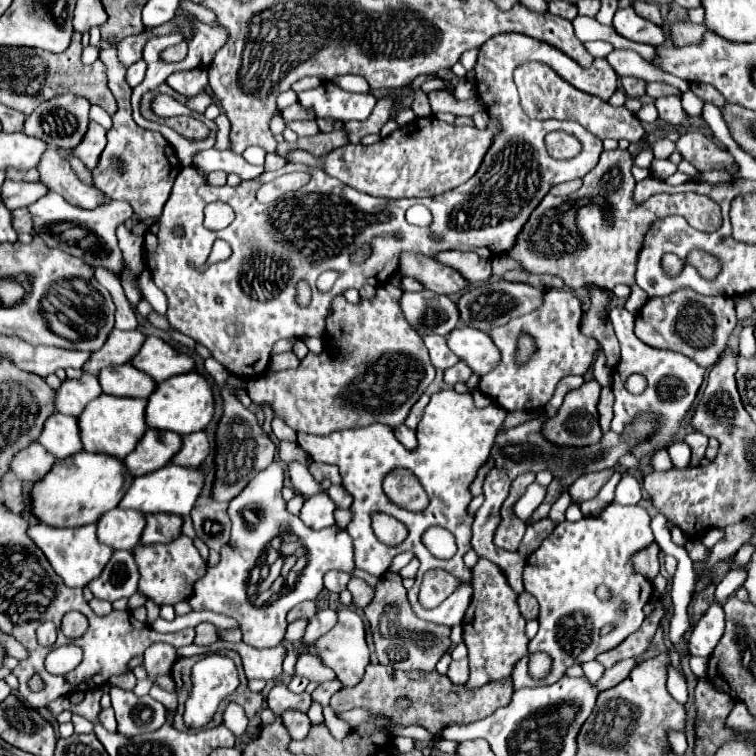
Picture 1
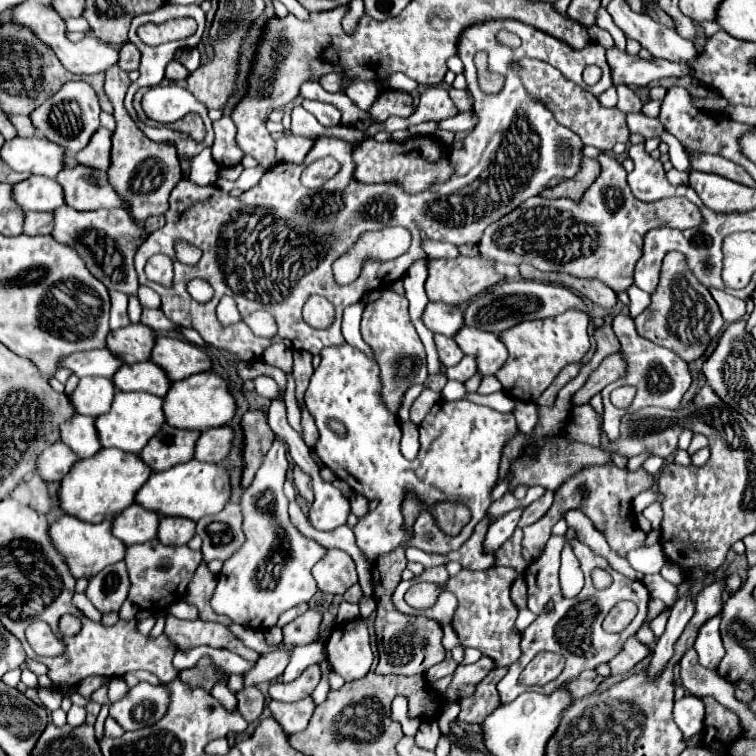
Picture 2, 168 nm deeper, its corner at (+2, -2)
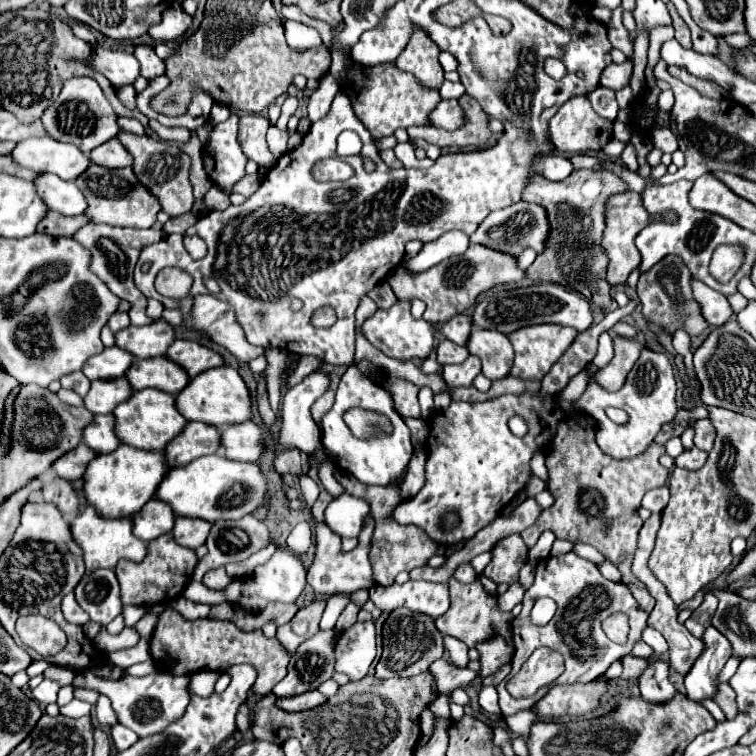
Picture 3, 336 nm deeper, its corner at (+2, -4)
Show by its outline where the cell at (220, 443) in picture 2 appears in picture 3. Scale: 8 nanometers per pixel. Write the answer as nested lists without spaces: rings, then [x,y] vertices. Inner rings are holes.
[[[245,421],[239,425],[227,425],[221,437],[221,453],[233,461],[259,461],[265,451],[263,429]]]

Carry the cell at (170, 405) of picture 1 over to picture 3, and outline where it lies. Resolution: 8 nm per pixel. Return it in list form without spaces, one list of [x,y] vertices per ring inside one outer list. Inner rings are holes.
[[[223,365],[215,369],[207,369],[199,373],[179,395],[177,395],[177,409],[187,417],[187,421],[201,421],[215,427],[225,427],[229,423],[243,423],[251,419],[251,395],[237,373],[237,369]]]

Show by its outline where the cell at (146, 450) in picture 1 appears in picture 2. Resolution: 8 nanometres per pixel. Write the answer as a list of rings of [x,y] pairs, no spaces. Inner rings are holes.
[[[165,423],[159,433],[149,439],[147,447],[143,447],[139,457],[151,471],[171,469],[173,465],[187,463],[193,457],[197,437],[199,431],[183,431]]]

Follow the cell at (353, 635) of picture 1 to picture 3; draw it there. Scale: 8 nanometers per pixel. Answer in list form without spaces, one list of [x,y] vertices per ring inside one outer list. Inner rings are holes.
[[[373,621],[353,623],[337,639],[337,671],[359,681],[367,675],[375,659],[375,625]]]

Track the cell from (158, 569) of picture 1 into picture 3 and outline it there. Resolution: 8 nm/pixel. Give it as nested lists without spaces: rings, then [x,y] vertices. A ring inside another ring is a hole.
[[[171,533],[161,535],[149,543],[147,557],[141,563],[133,561],[119,561],[115,567],[115,575],[121,585],[121,601],[123,605],[141,605],[151,607],[155,603],[165,603],[181,595],[185,585],[189,583],[189,577],[193,575],[193,569],[197,565],[197,555],[193,549],[181,547],[175,543]]]

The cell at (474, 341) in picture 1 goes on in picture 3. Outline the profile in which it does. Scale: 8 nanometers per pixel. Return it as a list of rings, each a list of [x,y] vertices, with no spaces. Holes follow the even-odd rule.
[[[473,329],[467,349],[481,359],[483,375],[489,381],[499,381],[509,375],[513,363],[513,347],[507,335],[499,331]]]

